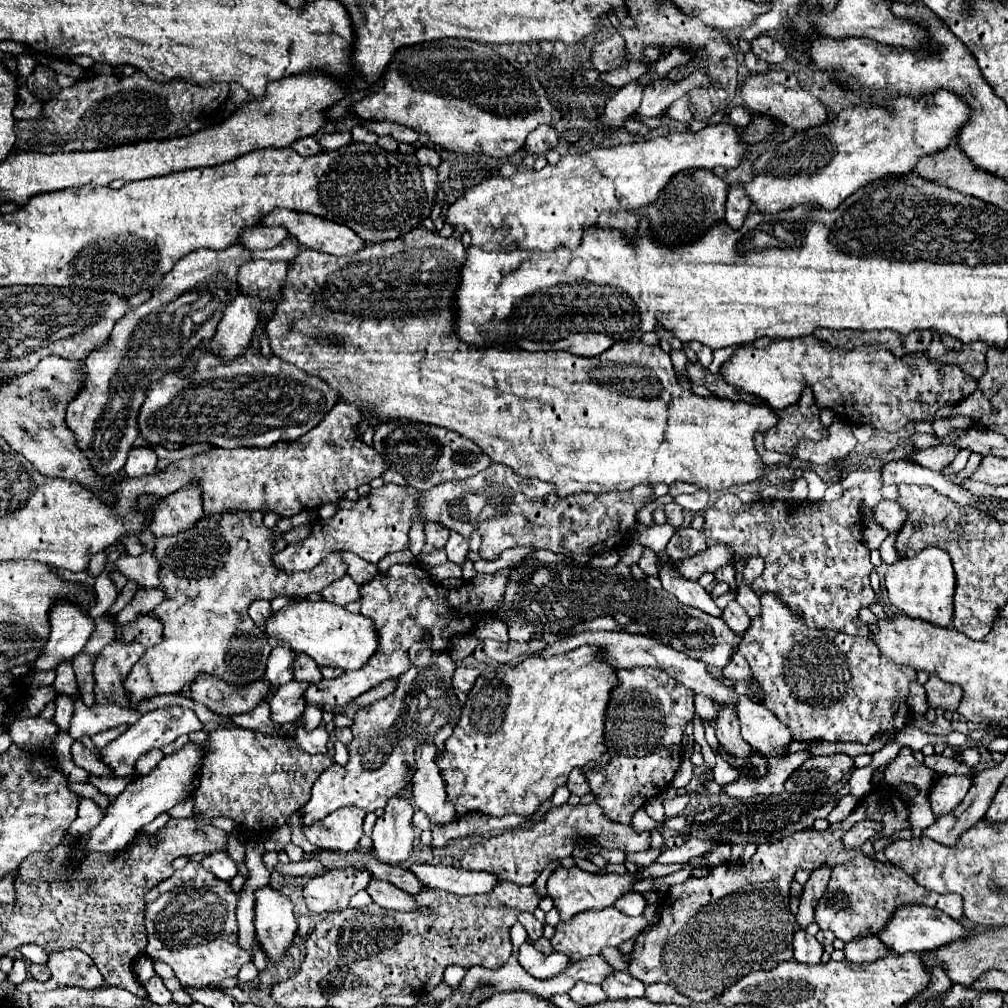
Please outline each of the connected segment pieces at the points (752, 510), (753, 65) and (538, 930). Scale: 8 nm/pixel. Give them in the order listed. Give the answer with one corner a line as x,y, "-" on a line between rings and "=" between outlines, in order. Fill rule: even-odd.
856,489
844,491
844,495
832,503
818,501
756,501
742,503
734,493
724,493
712,507
706,509
704,515
704,533
708,545
724,543
732,547
734,563
748,559
752,555
760,555
766,561
766,567
758,579
754,579
754,593
774,593
788,609
796,611
808,627
814,629
834,629
848,635
868,637
868,627
858,619
858,609
868,607
876,595
870,585
870,573
874,565
870,563
870,549
862,543
862,521
858,507
862,505
862,495
=
746,53
746,67
748,67
752,73
764,73
764,71
768,71
768,63
756,59
752,53
=
520,913
520,915
518,915
518,921
526,927
526,931
528,931
528,939
530,939
530,941
536,941
536,939
542,937
544,925
542,925
532,913

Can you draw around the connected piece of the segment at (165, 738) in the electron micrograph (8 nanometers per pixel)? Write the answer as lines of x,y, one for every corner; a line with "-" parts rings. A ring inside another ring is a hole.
162,707
162,709
156,709
156,711
150,711
146,715
142,715
126,733
122,733
118,739
114,739
110,745
106,745
104,749
100,749
100,759
112,767
114,775
130,775
134,773
134,761
152,751
152,749
158,749
162,745
168,745
172,743
176,737
180,735
190,735
194,731
200,731
204,725
202,721
196,717
196,713
192,709
186,709
186,707

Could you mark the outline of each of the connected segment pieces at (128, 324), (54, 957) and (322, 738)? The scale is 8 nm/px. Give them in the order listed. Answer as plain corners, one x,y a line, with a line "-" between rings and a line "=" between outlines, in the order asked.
290,235
280,245
264,251
248,251
240,243
224,251
194,251
174,265
146,303
130,309
116,321
108,343
96,347
96,351
90,351
84,359
84,389
66,409
66,423
76,433
78,447
84,449
100,475
110,475
124,467
128,451
138,437
138,413
150,383
176,371
200,341
212,339
224,307
228,307
240,291
238,269
252,259
292,263
298,251
300,243
=
76,949
52,951
52,955
48,955
46,965
52,973
52,977
46,983
26,979
24,983
16,985
16,989
22,993
34,993
34,991
48,991
48,989
58,989
66,985
76,985
84,989
96,989
104,985
104,979
98,967
82,951
76,951
=
316,727
314,731
298,731
296,733
296,743
306,751
306,753
324,753
326,751
326,741
328,733
324,727

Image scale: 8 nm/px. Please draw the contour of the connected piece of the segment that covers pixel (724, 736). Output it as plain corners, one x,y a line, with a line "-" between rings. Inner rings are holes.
720,709
716,723
716,737
724,751
728,751
728,755
736,755
736,763
748,759
748,755
754,755
752,747
748,747
748,743
744,743
744,739
740,737
738,717
732,709

